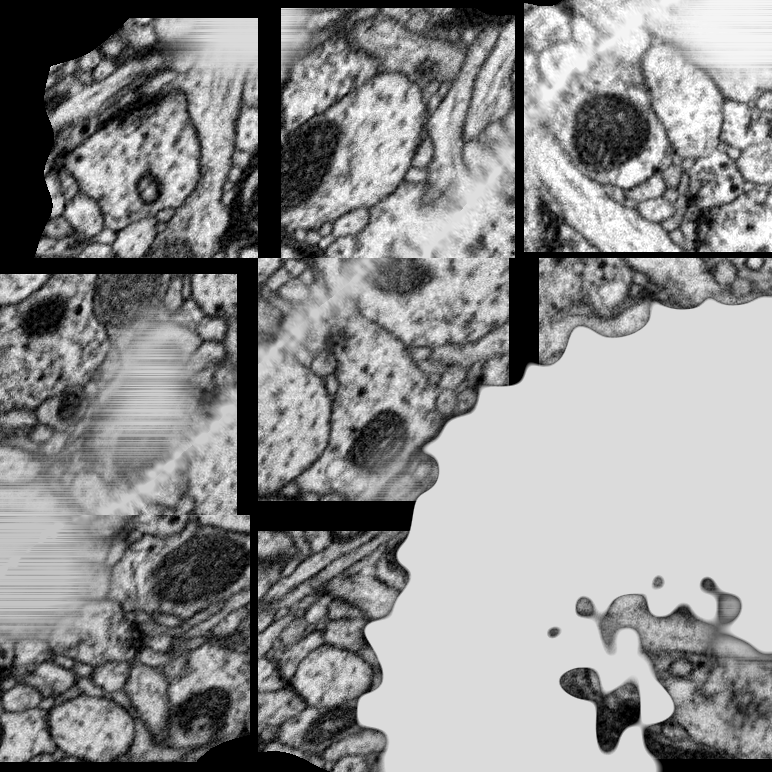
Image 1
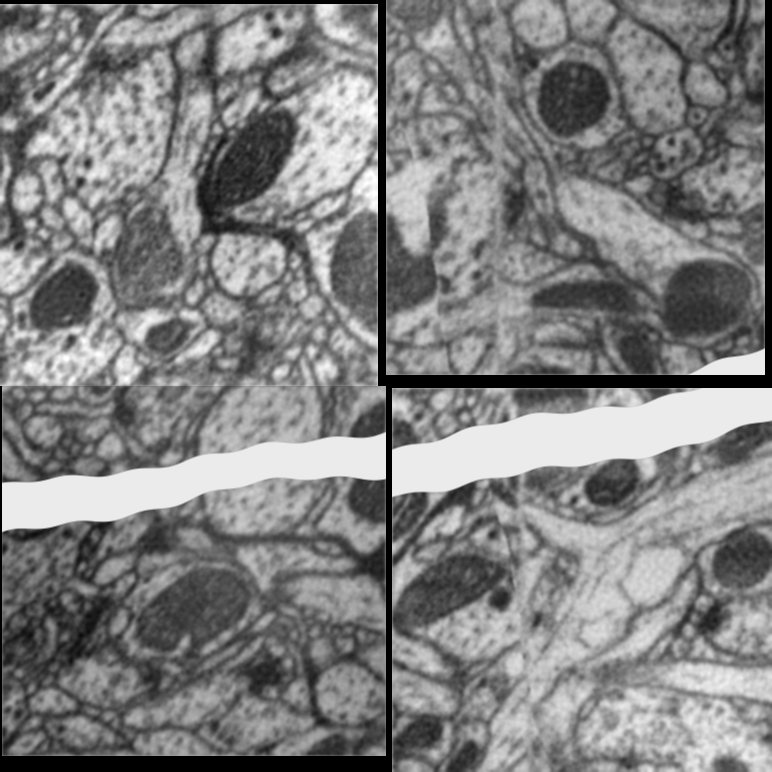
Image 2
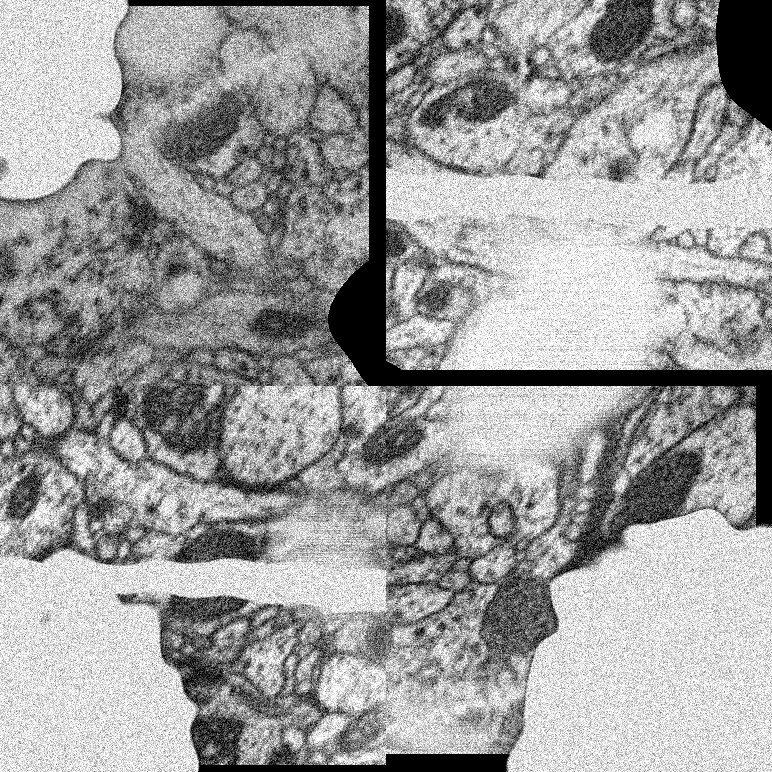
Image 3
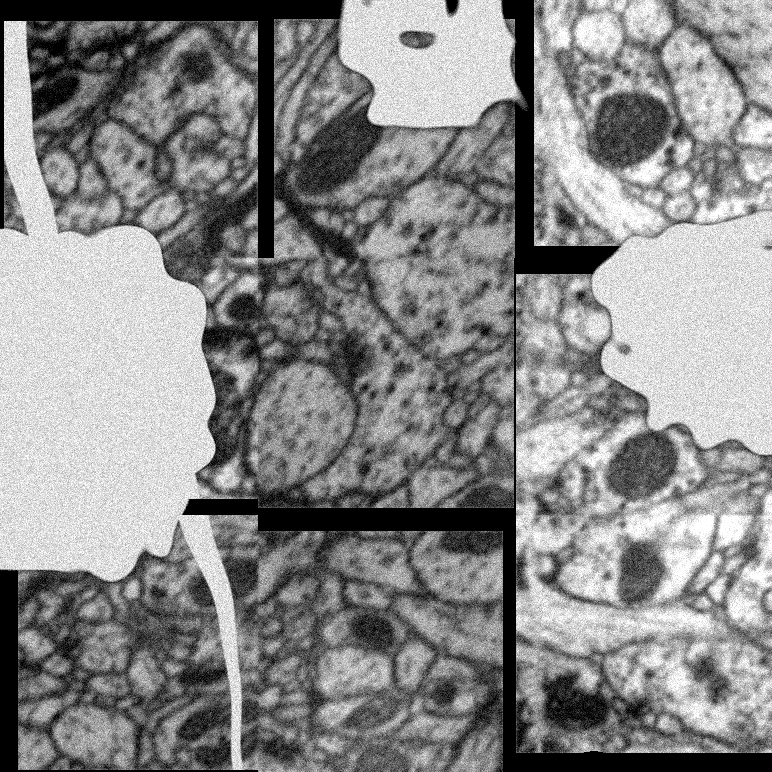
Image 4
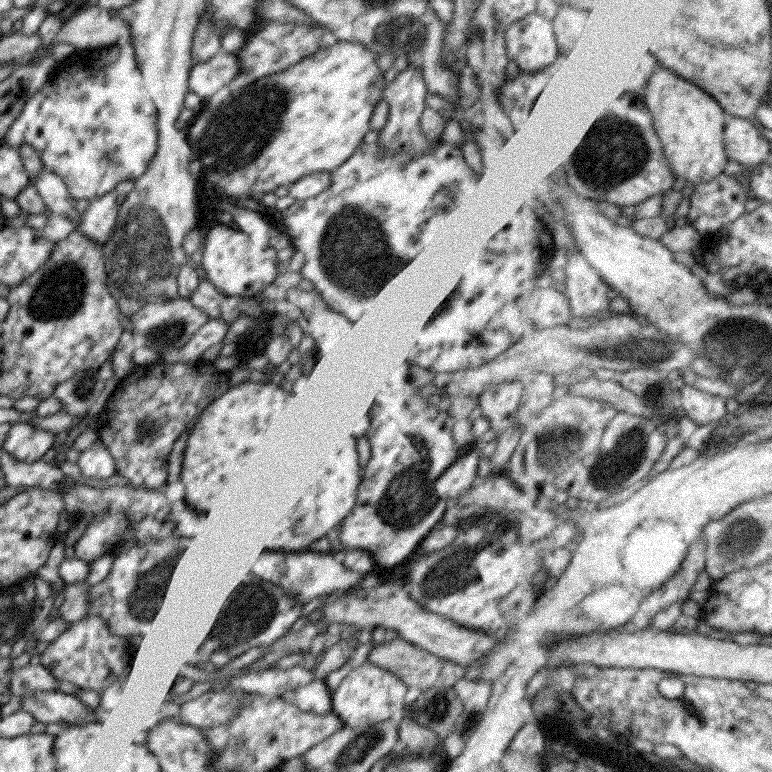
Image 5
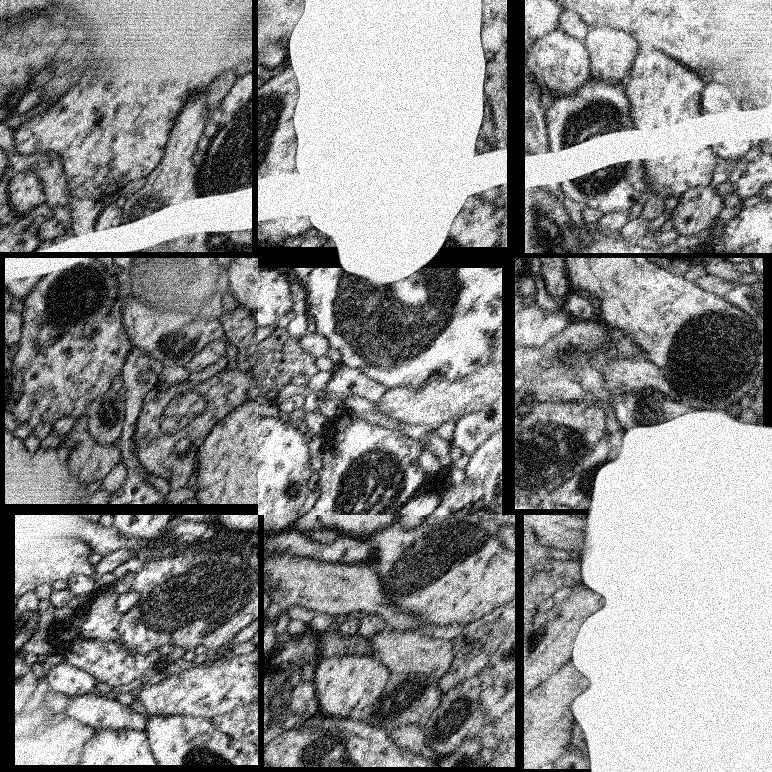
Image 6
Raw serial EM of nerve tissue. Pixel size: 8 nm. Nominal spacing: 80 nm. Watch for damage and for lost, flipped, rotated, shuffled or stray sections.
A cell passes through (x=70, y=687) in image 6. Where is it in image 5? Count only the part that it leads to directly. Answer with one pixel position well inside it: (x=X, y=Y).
(x=33, y=678)

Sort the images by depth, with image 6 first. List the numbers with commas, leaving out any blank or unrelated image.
6, 2, 5, 1, 3, 4

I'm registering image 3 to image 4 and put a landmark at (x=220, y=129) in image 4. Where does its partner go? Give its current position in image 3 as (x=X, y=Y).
(x=564, y=472)

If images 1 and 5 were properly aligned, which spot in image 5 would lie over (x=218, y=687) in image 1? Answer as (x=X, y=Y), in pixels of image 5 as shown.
(x=248, y=733)

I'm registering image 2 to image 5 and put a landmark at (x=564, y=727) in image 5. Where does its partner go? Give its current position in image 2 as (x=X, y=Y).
(x=568, y=754)

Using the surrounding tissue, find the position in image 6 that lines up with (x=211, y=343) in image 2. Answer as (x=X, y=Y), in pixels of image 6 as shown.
(x=228, y=349)

